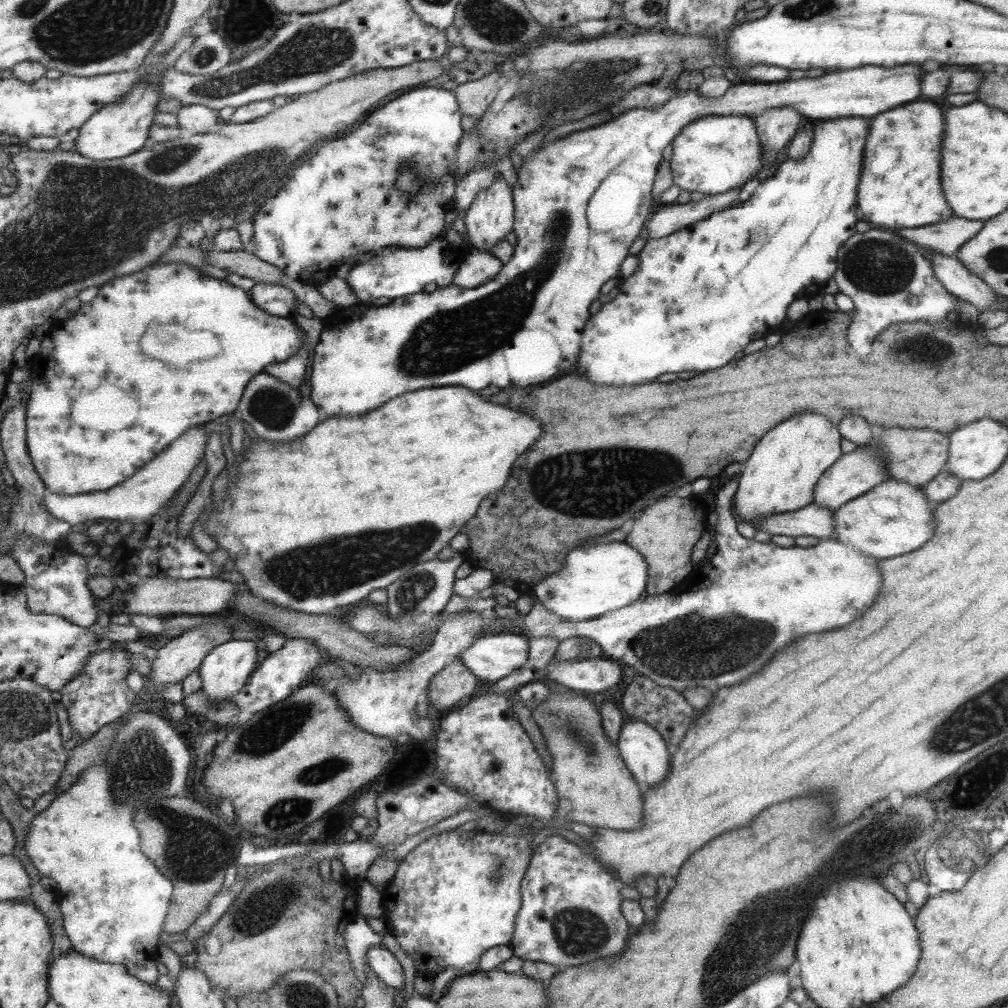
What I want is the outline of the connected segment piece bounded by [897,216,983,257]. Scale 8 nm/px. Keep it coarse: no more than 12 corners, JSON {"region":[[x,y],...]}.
{"region":[[951,217],[916,229],[902,239],[953,257],[983,221]]}

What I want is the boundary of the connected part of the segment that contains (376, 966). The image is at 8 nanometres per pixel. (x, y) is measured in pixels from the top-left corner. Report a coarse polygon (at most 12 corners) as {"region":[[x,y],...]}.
{"region":[[382,945],[365,954],[368,969],[394,990],[403,988],[397,958]]}

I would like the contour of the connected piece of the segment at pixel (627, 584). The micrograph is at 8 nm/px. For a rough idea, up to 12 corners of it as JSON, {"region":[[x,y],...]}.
{"region":[[623,542],[583,544],[535,598],[565,621],[632,605],[648,563]]}

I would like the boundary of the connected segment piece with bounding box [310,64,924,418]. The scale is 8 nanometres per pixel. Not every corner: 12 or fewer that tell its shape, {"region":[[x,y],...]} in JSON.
{"region":[[920,65],[678,91],[555,139],[514,182],[492,281],[337,309],[311,399],[529,386],[579,356],[708,116],[876,117]]}

